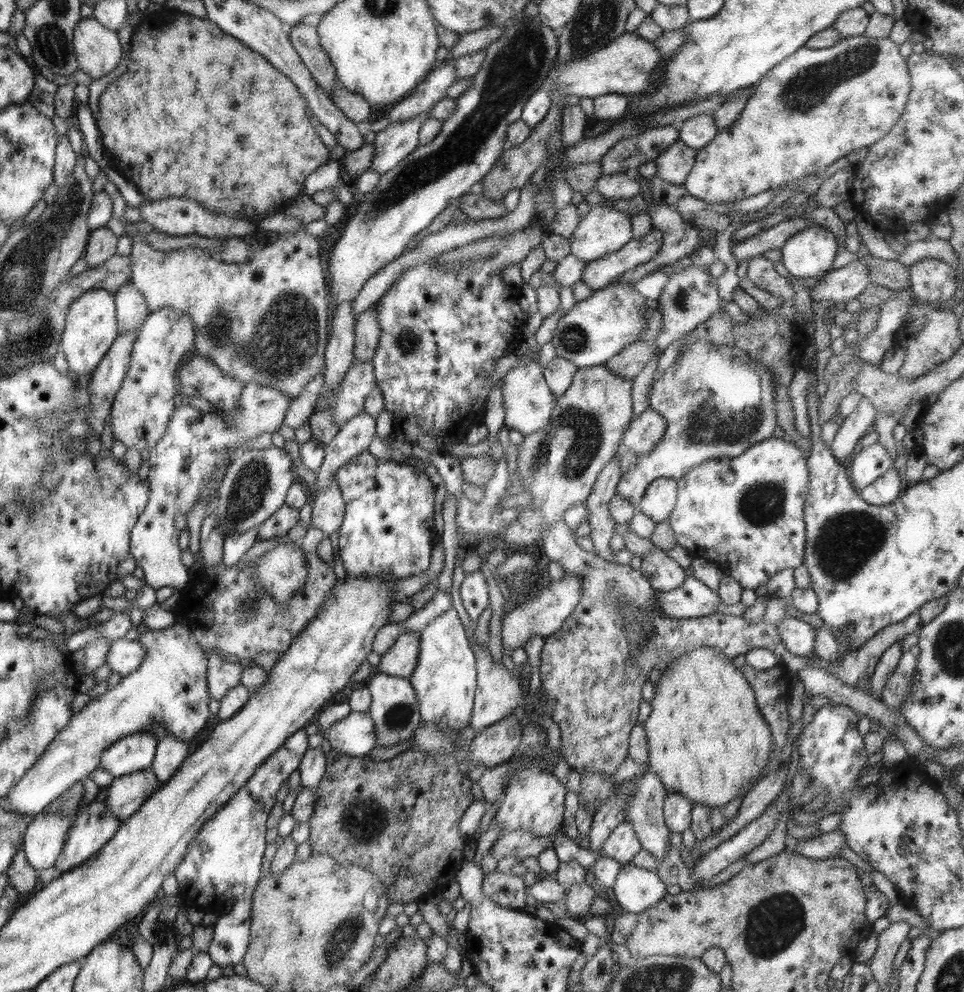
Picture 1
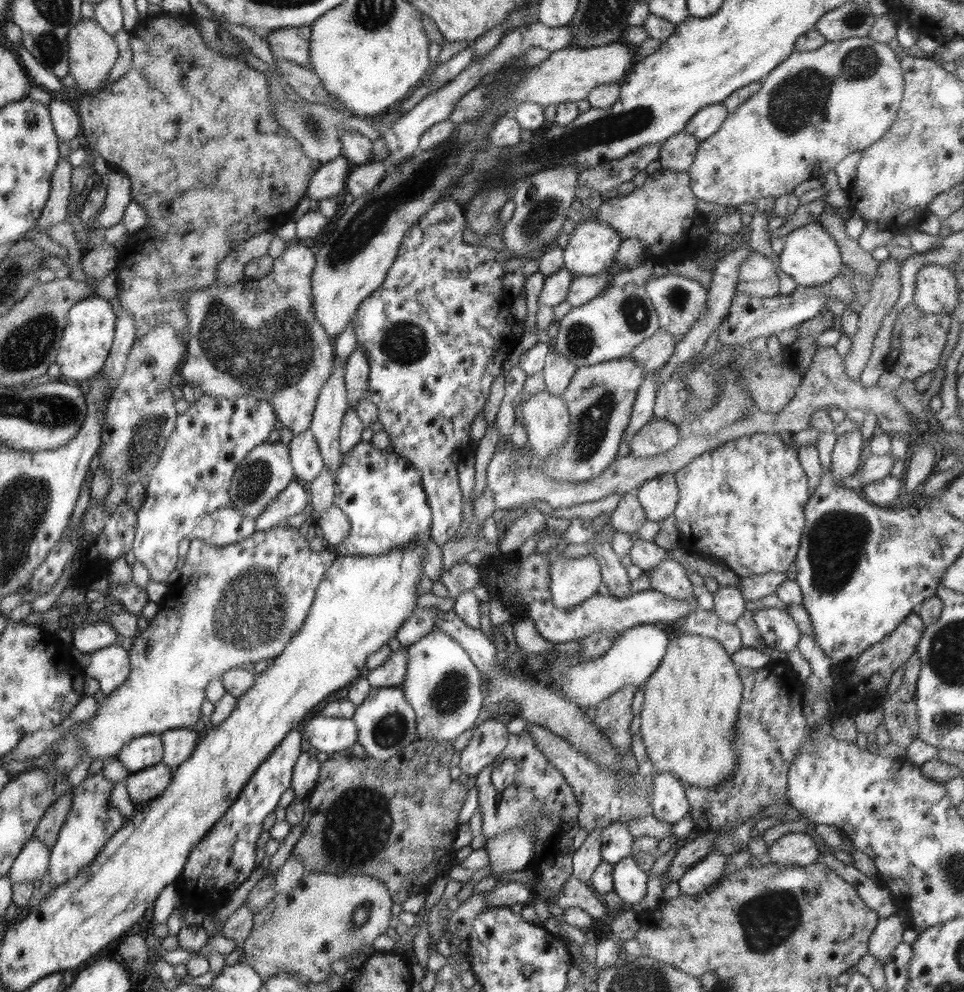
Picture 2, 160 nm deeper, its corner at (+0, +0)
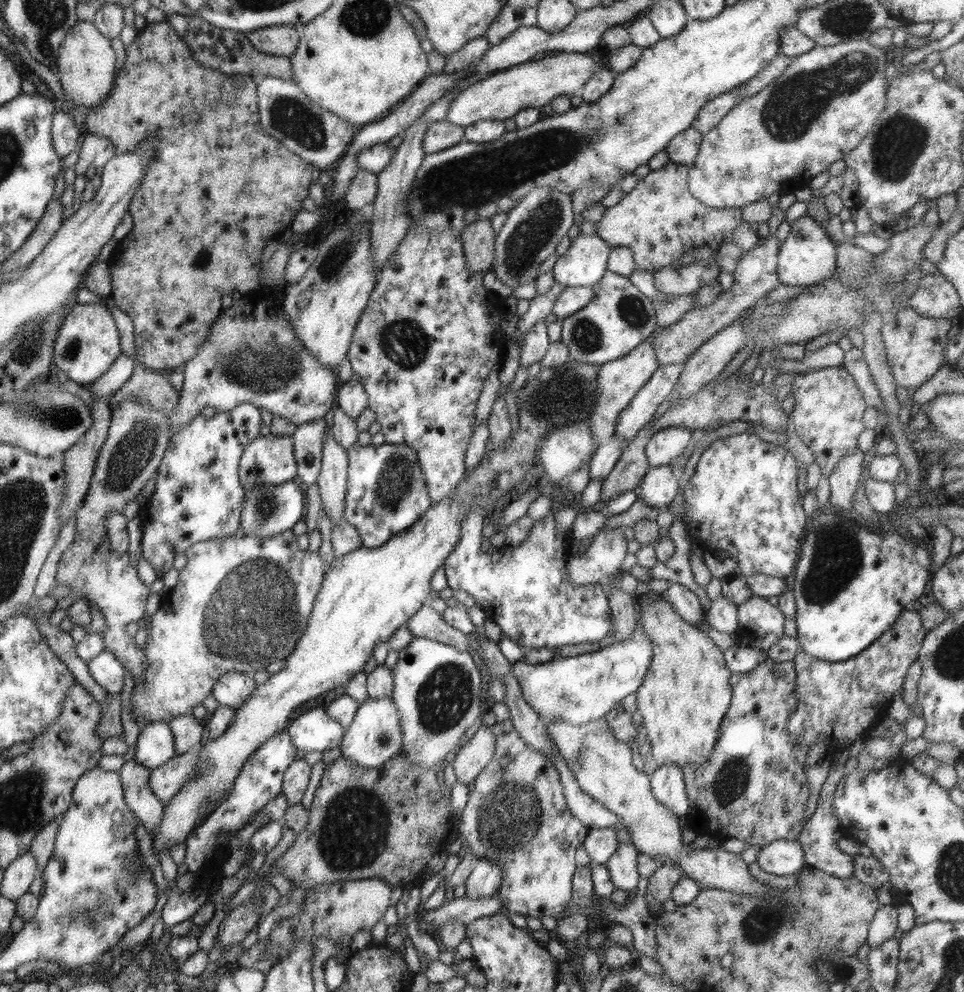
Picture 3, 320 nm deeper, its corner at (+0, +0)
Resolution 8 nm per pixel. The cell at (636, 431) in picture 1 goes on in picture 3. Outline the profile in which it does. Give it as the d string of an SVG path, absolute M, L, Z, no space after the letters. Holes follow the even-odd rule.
M670 427L656 431L645 446L651 467L663 467L678 458L690 444L692 431L687 428Z

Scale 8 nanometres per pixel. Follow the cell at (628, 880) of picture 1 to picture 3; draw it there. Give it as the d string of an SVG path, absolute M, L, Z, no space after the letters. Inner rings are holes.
M621 842L612 858L606 862L612 884L628 893L636 891L640 875L637 866L638 852L631 842Z

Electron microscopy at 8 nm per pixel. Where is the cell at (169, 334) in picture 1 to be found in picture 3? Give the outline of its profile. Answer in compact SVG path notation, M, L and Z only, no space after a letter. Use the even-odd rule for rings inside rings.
M122 401L116 405L111 412L110 433L99 452L95 464L94 478L91 480L90 490L83 500L82 507L76 512L76 532L73 542L63 552L57 566L55 582L67 585L68 593L77 596L78 599L86 599L89 604L94 604L102 612L106 623L106 630L101 632L104 643L104 651L111 652L116 660L119 660L128 670L134 682L141 682L143 675L147 672L147 656L145 648L140 648L134 638L130 638L127 632L127 624L138 622L145 618L146 598L150 596L148 585L142 584L143 579L138 578L134 564L130 562L128 553L118 554L109 549L109 538L106 530L106 517L110 513L122 513L124 507L130 500L137 497L140 490L150 478L156 476L159 466L163 462L163 456L170 446L172 436L170 428L171 421L166 418L162 411L152 409L150 405L132 401Z

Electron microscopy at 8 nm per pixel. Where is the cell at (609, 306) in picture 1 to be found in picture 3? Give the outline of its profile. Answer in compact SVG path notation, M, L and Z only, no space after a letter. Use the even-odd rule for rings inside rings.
M607 271L604 277L591 288L594 293L592 302L560 322L562 324L561 341L568 346L569 355L575 361L596 363L596 366L600 366L612 360L618 360L632 352L641 342L648 340L660 326L652 300L638 291L628 277Z

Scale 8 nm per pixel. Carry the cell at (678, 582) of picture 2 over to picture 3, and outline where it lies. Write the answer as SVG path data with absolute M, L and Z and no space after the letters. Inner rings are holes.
M669 582L664 594L672 603L674 610L691 625L700 626L705 618L705 611L702 609L702 601L698 595L690 591L686 586Z

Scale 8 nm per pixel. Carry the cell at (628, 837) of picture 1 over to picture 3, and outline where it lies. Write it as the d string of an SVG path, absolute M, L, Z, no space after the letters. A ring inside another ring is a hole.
M614 827L594 828L589 829L582 847L586 849L592 864L605 865L612 858L619 844Z

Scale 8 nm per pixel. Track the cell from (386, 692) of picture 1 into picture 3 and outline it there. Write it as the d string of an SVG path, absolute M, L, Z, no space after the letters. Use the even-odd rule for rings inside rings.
M390 696L378 700L366 699L356 712L353 722L346 729L340 744L342 757L360 768L381 768L388 760L400 754L404 742L404 731L400 727L400 713Z

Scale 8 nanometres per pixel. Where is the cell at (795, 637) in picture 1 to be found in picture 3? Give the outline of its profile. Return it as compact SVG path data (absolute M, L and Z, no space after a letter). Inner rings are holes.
M752 595L737 605L737 609L739 629L750 640L750 647L768 651L782 638L786 616L778 606Z

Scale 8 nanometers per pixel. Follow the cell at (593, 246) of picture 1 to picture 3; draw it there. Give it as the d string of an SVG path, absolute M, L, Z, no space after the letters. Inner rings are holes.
M582 233L578 234L568 251L563 256L559 256L559 260L552 268L554 281L564 288L594 286L608 271L607 262L610 256L610 248L610 245L598 237L598 234L592 236L586 236Z

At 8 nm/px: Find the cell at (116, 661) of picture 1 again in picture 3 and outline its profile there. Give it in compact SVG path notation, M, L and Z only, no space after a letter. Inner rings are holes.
M102 651L87 663L96 682L110 694L121 694L124 686L124 665L111 653Z

